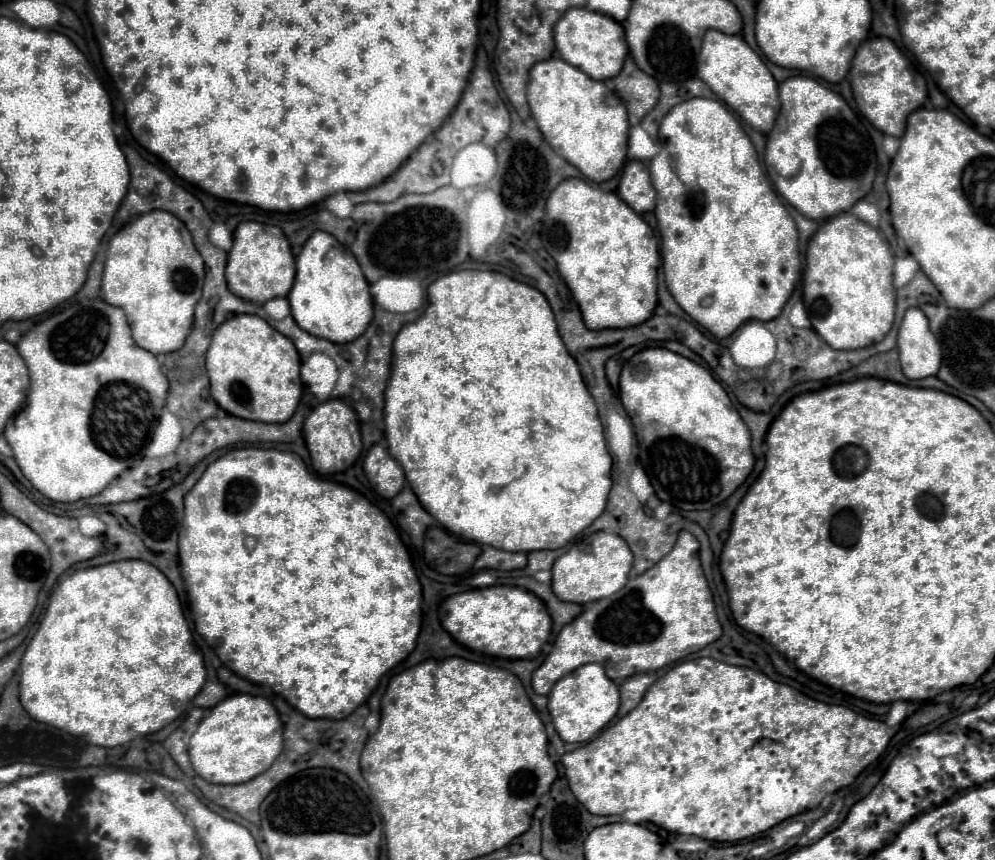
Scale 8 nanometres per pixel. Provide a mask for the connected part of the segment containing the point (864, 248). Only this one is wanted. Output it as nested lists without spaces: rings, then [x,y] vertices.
[[[841,213],[823,223],[809,241],[805,255],[803,303],[807,307],[813,329],[833,349],[861,349],[883,341],[895,321],[895,287],[893,287],[893,253],[881,233],[859,221],[851,213]]]

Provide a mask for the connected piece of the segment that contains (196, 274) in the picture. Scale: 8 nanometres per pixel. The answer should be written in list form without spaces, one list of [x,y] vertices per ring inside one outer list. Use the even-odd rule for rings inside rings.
[[[149,211],[135,217],[109,241],[103,299],[121,307],[131,325],[133,339],[153,355],[171,353],[183,347],[193,325],[193,311],[201,299],[205,265],[201,271],[197,253],[187,227],[169,211]]]

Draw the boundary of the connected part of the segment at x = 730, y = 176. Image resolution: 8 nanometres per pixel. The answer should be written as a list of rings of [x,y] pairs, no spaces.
[[[693,97],[689,101],[679,103],[677,107],[673,107],[663,117],[663,121],[659,125],[657,145],[659,145],[659,155],[655,155],[649,165],[651,181],[653,181],[653,187],[655,187],[657,193],[654,213],[661,237],[660,253],[665,283],[667,283],[667,289],[671,291],[671,295],[675,297],[675,301],[679,303],[679,307],[693,321],[697,321],[699,325],[703,325],[711,335],[715,335],[719,339],[729,337],[741,323],[745,323],[749,319],[757,319],[757,321],[771,321],[771,319],[775,319],[781,313],[781,309],[787,303],[787,299],[791,297],[795,281],[800,276],[799,233],[797,233],[793,217],[789,215],[789,211],[781,203],[779,195],[771,187],[769,179],[765,177],[765,173],[763,173],[763,169],[759,165],[755,147],[753,147],[751,139],[747,137],[747,133],[743,131],[743,127],[739,125],[739,121],[733,117],[733,113],[721,101],[717,101],[717,99],[705,99],[705,97]]]

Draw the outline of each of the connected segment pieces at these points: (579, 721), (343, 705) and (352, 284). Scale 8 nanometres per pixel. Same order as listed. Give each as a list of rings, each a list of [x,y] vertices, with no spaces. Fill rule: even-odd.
[[[587,663],[555,683],[549,693],[549,713],[559,737],[567,743],[585,743],[593,739],[617,713],[619,687],[605,675],[601,663]]]
[[[256,446],[237,447],[237,449],[231,449],[229,453],[225,453],[223,457],[219,457],[217,461],[213,461],[205,473],[201,475],[201,479],[197,481],[197,485],[185,495],[185,517],[183,517],[181,523],[181,529],[179,529],[178,540],[178,555],[179,565],[181,568],[181,577],[184,584],[184,591],[188,598],[188,603],[191,605],[191,611],[193,611],[194,629],[205,641],[209,647],[215,649],[215,653],[219,655],[219,659],[233,671],[237,673],[239,677],[243,679],[249,679],[253,683],[259,683],[259,685],[269,685],[277,693],[277,695],[283,697],[289,705],[293,705],[297,711],[301,711],[305,717],[311,717],[311,719],[345,719],[347,715],[351,715],[359,705],[363,705],[369,695],[375,691],[379,679],[391,671],[397,663],[401,663],[417,645],[417,639],[421,630],[421,583],[417,579],[417,573],[411,565],[411,559],[409,559],[409,553],[405,549],[405,545],[401,543],[393,523],[389,521],[389,517],[379,509],[375,507],[373,503],[369,503],[367,499],[361,493],[353,491],[351,487],[345,487],[345,485],[336,483],[333,481],[327,481],[318,476],[313,475],[307,469],[307,465],[303,463],[303,459],[295,453],[287,453],[287,451],[277,451],[277,449],[259,449]]]
[[[315,231],[305,241],[297,257],[297,275],[287,301],[293,319],[301,329],[333,343],[349,343],[357,339],[373,319],[369,283],[363,277],[355,255],[325,231]]]

